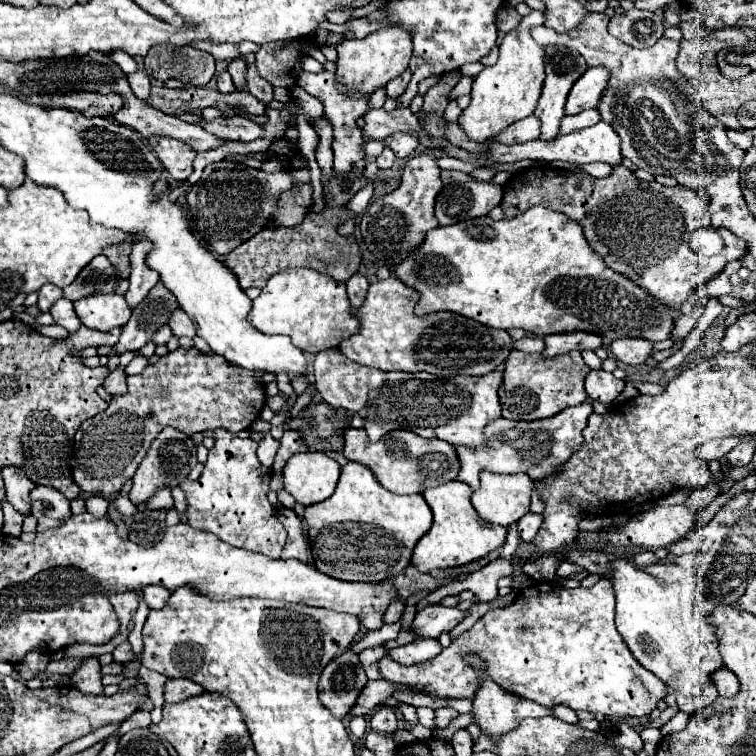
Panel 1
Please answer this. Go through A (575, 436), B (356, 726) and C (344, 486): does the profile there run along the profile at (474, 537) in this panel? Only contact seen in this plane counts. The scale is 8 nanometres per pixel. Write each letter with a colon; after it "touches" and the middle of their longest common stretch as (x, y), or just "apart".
A: touches (465, 483)
B: apart
C: touches (428, 530)

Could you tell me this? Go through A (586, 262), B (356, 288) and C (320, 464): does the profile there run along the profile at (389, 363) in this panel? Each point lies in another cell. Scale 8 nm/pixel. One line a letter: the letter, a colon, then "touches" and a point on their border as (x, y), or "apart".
A: touches (442, 311)
B: touches (363, 299)
C: apart

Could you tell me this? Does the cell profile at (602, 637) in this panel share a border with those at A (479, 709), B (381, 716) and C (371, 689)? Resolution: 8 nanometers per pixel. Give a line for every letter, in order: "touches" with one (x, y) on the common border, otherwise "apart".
A: touches (494, 680)
B: apart
C: touches (406, 684)

